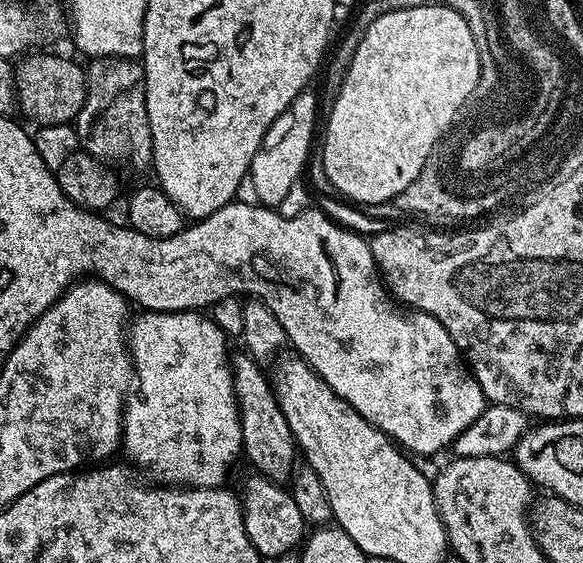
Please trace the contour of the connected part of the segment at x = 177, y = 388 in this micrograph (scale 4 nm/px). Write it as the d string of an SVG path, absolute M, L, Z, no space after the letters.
M145 310L137 315L131 319L126 334L134 363L134 392L129 393L124 407L123 453L128 453L127 461L137 471L145 470L153 483L175 484L180 488L223 487L228 469L244 449L228 354L229 335L211 316L198 310L179 310L173 314Z

